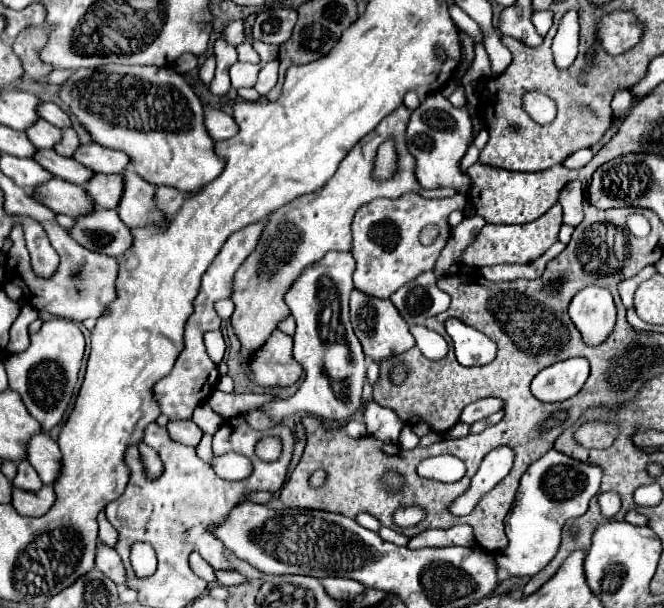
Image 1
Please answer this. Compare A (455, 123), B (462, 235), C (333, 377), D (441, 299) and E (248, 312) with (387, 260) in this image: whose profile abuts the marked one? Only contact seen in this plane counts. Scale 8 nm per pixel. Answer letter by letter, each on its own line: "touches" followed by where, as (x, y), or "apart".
A: touches (461, 194)
B: touches (443, 249)
C: touches (354, 269)
D: touches (410, 280)
E: touches (392, 197)

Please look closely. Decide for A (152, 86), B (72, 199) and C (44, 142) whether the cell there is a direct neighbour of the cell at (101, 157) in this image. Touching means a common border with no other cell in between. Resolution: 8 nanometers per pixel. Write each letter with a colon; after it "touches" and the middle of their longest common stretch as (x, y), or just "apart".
A: touches (116, 149)
B: apart
C: apart

